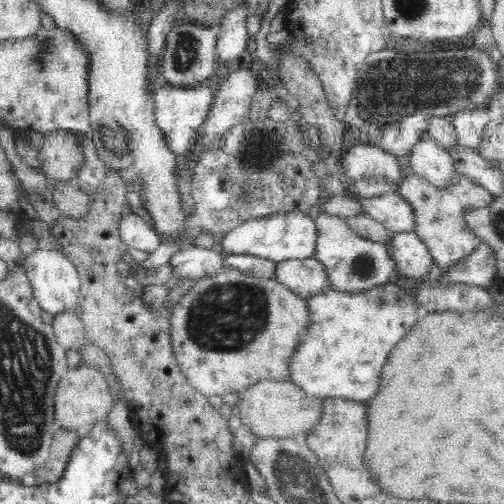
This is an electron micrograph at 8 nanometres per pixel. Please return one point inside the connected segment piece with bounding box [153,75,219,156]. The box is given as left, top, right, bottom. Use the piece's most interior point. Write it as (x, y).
(180, 111)

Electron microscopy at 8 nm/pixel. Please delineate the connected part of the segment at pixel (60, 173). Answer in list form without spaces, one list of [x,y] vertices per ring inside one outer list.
[[[53,130],[45,136],[39,152],[40,170],[47,178],[71,181],[84,166],[83,143],[86,136],[66,130]]]

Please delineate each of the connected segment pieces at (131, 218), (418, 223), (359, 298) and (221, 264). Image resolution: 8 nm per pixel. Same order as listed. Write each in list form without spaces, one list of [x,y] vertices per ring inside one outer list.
[[[126,211],[119,223],[121,240],[128,246],[137,250],[152,253],[162,244],[162,238],[154,230],[150,220],[142,214]]]
[[[413,173],[400,179],[396,184],[396,192],[414,209],[413,232],[428,246],[436,273],[449,270],[456,262],[467,258],[480,246],[480,238],[469,230],[465,216],[467,212],[490,206],[494,195],[476,184],[470,177],[457,173],[452,178],[452,184],[442,188],[428,183],[424,177]]]
[[[400,279],[374,286],[372,290],[366,292],[341,292],[329,288],[308,298],[307,302],[310,306],[308,309],[312,310],[312,324],[308,328],[308,336],[298,344],[296,354],[291,358],[288,380],[310,396],[320,397],[322,400],[328,397],[340,397],[363,402],[376,396],[380,386],[378,378],[382,374],[384,362],[388,360],[388,354],[423,315],[412,294],[410,291],[406,292]]]
[[[190,246],[170,260],[172,276],[178,280],[214,277],[226,267],[225,256],[225,253],[219,254],[212,249]]]

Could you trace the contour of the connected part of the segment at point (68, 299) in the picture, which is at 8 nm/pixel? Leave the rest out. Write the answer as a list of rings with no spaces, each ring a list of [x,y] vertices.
[[[46,245],[32,252],[25,262],[24,269],[30,285],[42,310],[56,316],[64,311],[74,311],[80,299],[81,278],[76,266],[62,253]]]

